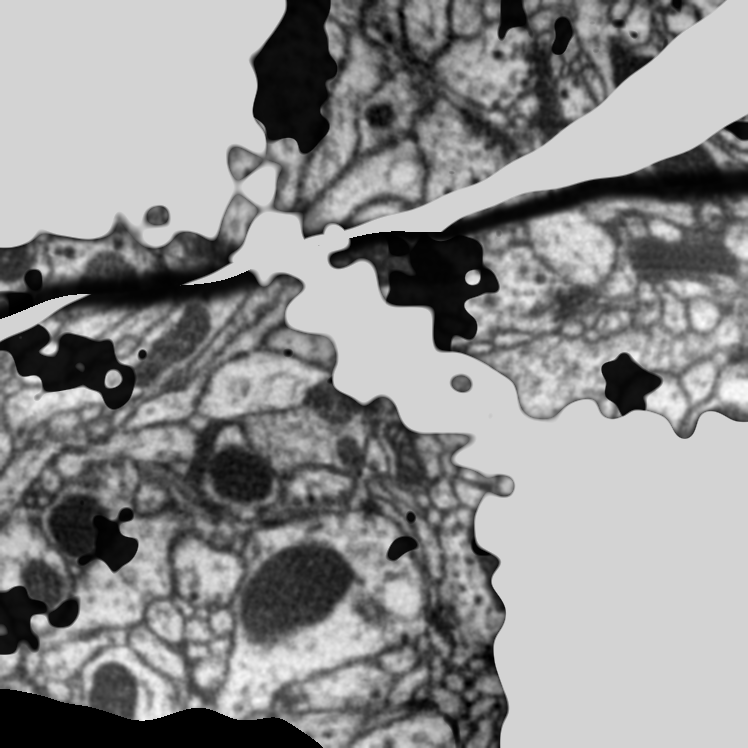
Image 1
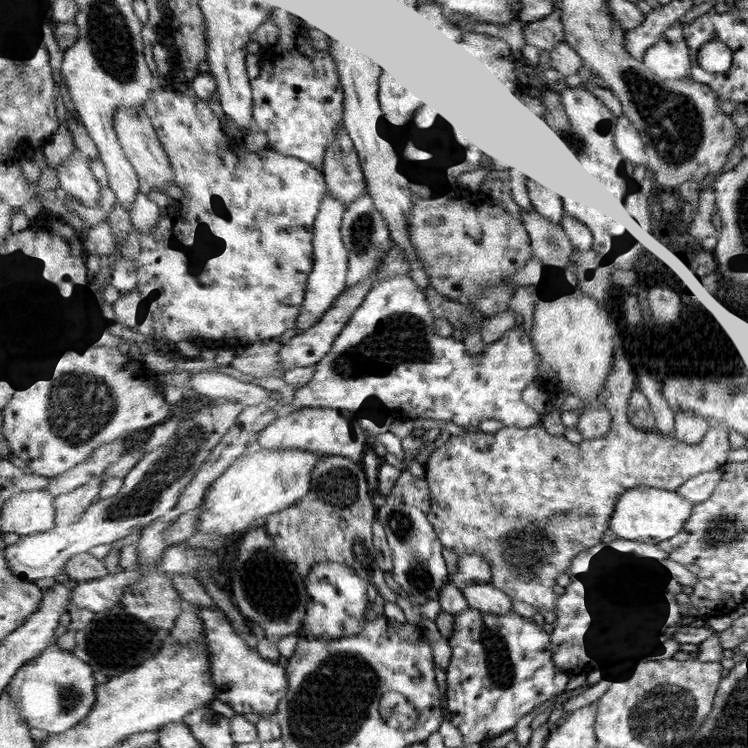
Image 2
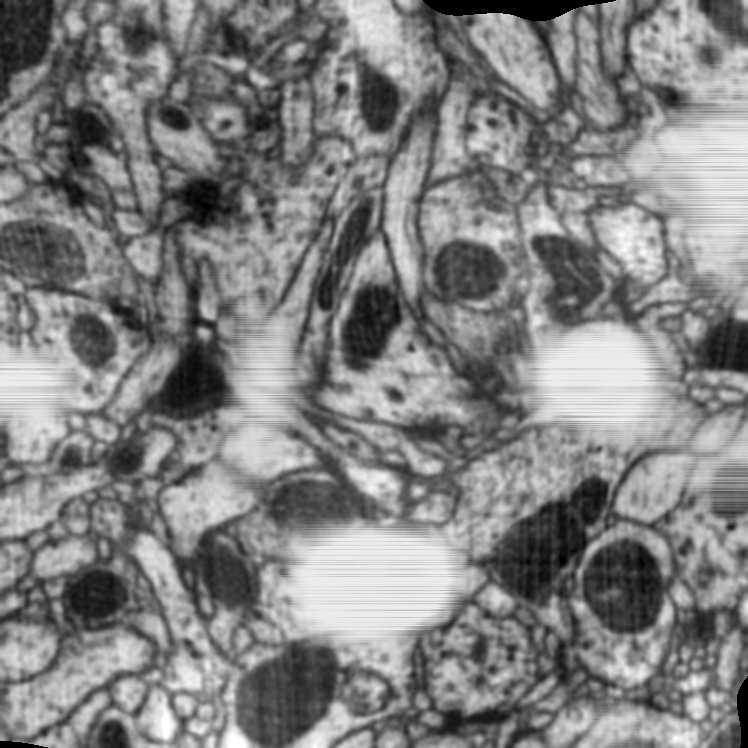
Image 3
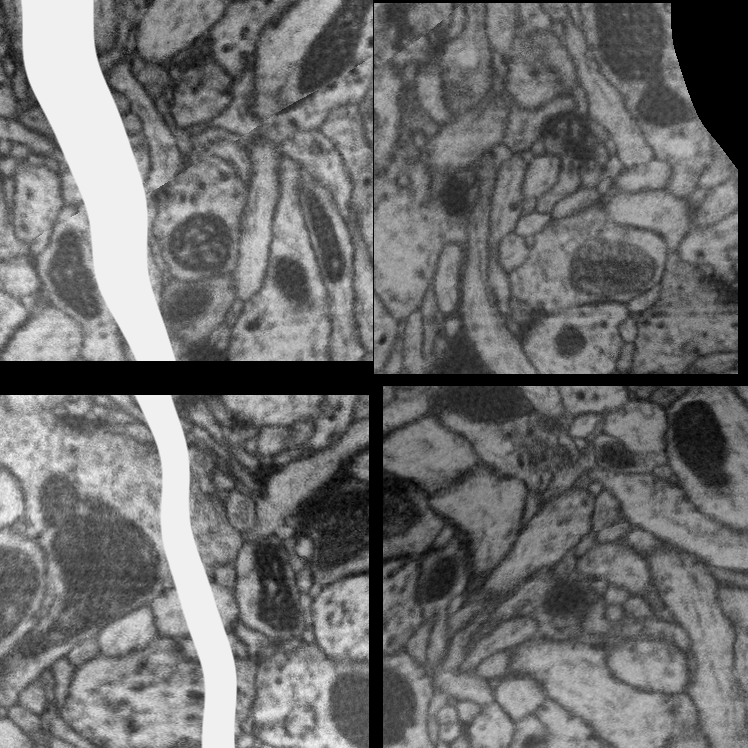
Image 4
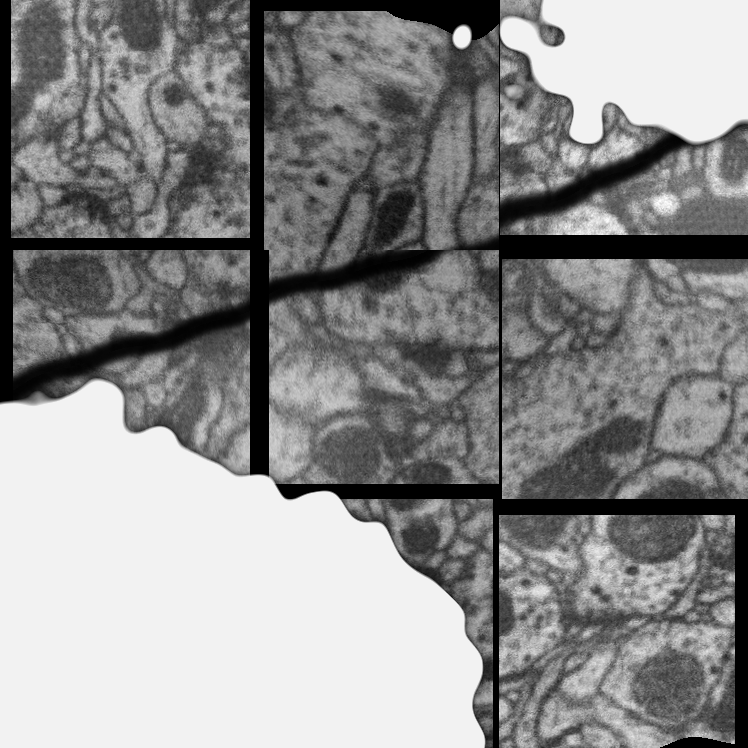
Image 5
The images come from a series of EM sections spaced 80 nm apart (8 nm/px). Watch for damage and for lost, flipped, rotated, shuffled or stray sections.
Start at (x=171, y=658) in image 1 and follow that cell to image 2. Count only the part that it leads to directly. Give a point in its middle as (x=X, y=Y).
(x=177, y=739)

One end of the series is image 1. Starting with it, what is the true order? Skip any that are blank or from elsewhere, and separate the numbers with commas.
1, 2, 5, 3, 4

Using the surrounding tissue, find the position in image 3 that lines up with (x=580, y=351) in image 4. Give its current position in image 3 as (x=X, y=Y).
(x=80, y=347)

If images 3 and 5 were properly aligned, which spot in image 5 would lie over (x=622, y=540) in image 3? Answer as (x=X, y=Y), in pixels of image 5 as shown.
(x=669, y=474)

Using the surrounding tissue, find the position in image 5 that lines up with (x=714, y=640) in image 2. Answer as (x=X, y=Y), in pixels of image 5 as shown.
(x=727, y=599)

